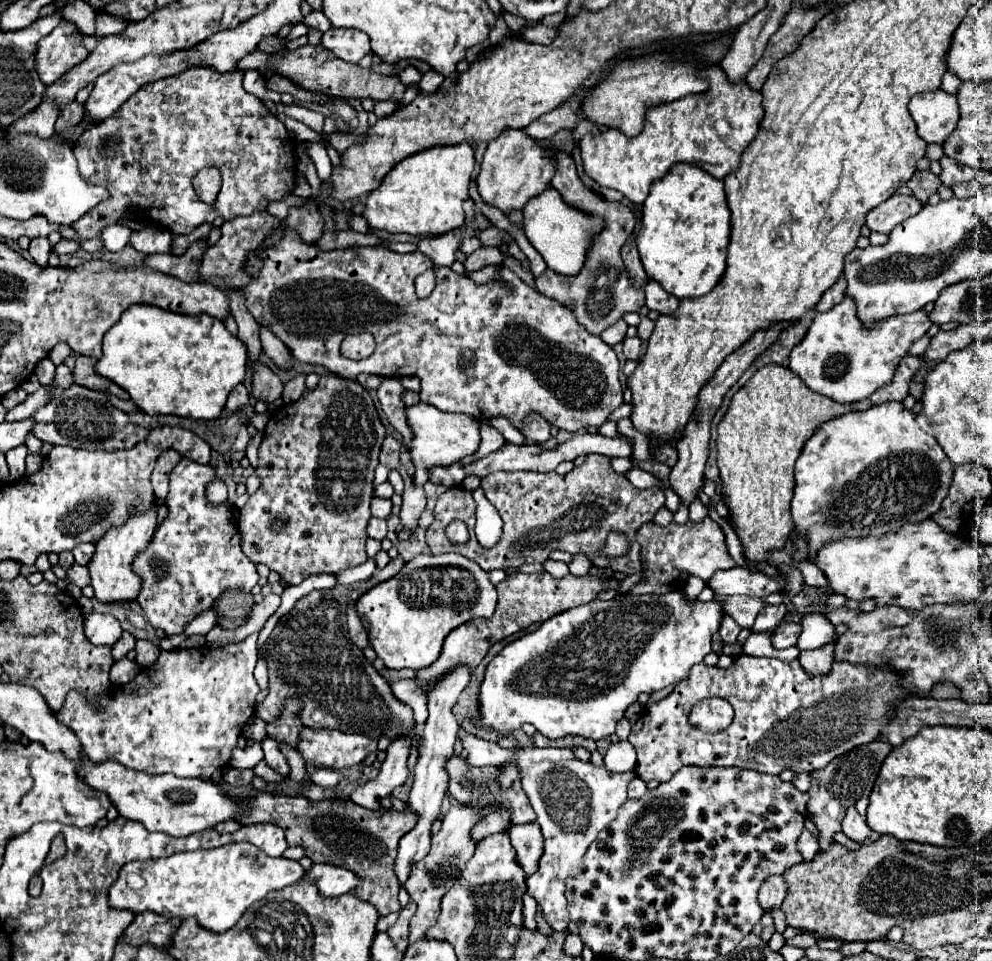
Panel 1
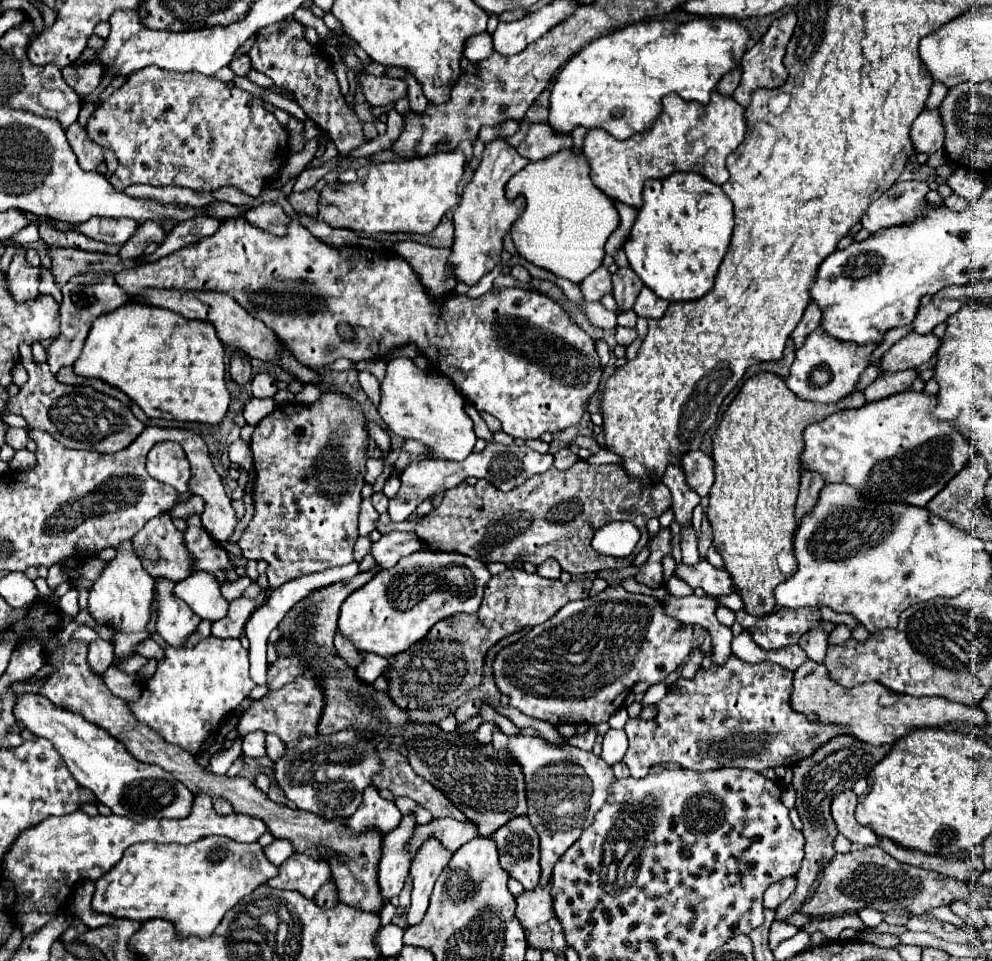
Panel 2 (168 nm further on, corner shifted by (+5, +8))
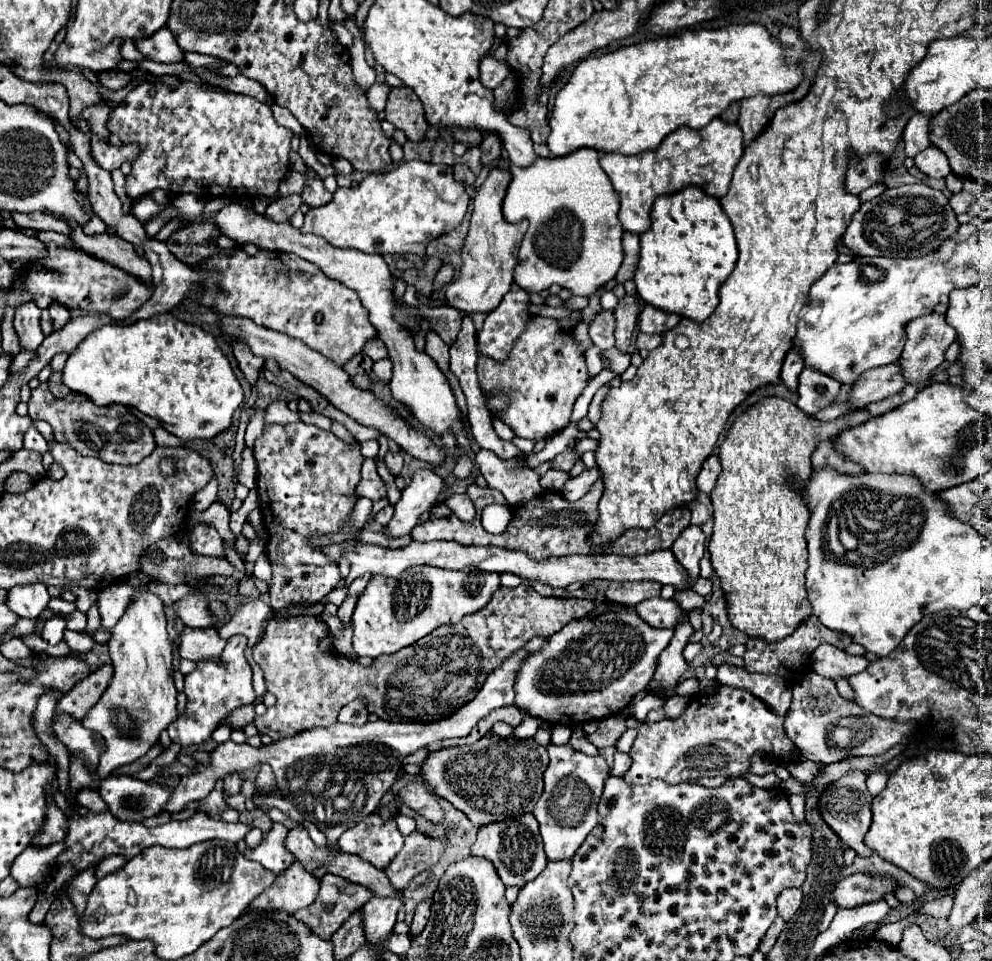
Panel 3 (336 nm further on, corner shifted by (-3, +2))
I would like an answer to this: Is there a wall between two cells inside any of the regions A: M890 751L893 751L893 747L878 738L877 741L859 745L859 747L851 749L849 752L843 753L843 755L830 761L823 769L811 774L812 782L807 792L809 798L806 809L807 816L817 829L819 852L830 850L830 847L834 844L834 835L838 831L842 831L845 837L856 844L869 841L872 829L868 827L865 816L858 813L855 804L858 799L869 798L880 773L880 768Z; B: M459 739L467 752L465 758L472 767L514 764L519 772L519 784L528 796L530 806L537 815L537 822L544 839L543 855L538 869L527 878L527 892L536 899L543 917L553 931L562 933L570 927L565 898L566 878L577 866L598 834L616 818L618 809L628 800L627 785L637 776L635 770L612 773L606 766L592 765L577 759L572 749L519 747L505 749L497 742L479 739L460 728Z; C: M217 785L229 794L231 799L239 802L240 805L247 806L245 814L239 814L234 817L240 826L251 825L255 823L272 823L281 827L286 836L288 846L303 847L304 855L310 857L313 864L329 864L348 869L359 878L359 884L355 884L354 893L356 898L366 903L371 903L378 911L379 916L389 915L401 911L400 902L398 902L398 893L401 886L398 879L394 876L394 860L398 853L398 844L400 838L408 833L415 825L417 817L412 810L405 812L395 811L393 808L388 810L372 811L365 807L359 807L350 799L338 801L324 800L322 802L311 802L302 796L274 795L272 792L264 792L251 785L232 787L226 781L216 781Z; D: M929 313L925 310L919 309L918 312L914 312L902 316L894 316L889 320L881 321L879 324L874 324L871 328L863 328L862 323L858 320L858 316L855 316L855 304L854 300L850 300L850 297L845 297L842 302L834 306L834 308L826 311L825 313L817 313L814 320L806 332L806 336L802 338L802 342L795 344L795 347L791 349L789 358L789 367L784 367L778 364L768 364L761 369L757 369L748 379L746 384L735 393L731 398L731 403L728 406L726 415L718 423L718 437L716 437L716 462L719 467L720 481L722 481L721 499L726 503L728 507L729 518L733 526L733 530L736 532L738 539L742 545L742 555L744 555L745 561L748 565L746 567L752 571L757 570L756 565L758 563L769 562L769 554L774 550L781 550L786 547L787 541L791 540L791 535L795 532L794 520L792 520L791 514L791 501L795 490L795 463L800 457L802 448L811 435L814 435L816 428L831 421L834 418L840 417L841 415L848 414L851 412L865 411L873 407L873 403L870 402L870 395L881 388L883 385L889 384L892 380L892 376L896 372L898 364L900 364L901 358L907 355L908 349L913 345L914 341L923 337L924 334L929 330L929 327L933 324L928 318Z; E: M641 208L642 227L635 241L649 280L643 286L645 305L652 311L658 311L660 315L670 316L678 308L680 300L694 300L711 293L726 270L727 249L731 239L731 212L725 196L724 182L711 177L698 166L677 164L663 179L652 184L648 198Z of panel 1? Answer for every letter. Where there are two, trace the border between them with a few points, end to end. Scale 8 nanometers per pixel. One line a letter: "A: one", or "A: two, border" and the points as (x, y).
A: two, border (854, 805), (852, 804), (841, 818), (841, 830)
B: one
C: one
D: two, border (788, 368), (813, 392), (827, 396), (836, 402), (852, 403), (857, 400), (868, 399)
E: two, border (649, 280), (655, 280), (679, 300)

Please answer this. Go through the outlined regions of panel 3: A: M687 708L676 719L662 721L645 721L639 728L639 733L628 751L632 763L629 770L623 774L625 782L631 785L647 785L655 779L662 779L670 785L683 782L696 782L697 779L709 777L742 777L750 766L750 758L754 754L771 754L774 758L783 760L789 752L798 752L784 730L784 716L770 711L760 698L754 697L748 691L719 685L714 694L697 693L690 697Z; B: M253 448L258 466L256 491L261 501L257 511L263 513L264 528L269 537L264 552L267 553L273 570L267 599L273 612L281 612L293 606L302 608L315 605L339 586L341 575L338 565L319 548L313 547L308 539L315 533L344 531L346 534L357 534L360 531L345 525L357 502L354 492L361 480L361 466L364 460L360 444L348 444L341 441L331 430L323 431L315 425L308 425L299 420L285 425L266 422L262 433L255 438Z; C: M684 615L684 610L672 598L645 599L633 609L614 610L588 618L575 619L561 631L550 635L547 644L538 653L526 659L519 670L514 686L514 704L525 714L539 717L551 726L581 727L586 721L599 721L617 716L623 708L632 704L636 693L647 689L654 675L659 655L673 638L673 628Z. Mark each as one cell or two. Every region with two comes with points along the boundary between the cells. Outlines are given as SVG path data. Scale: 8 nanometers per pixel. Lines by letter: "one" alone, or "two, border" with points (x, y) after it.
A: one
B: one
C: two, border (633, 609), (637, 615), (651, 626), (672, 628)

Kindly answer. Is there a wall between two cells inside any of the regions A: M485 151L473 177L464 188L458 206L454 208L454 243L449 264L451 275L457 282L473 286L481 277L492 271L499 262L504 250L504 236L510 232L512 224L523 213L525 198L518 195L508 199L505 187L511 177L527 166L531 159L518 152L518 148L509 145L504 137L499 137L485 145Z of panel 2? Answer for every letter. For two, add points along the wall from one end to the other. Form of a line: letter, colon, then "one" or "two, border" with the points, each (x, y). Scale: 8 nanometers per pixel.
A: one

